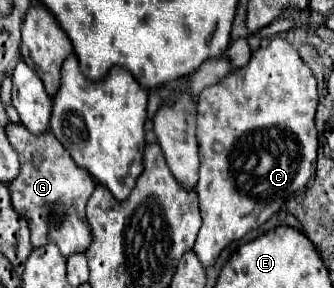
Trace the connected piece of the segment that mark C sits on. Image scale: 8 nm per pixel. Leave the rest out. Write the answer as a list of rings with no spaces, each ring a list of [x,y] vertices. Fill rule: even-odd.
[[[272,38],[268,48],[256,50],[242,70],[202,90],[196,114],[202,162],[196,192],[202,228],[192,250],[204,268],[212,266],[230,242],[262,226],[286,200],[314,182],[316,106],[316,78],[284,38]]]

